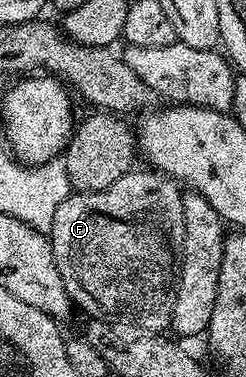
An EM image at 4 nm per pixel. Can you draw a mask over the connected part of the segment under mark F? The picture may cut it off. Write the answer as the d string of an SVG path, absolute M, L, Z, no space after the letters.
M130 170L123 178L119 178L119 182L111 182L111 186L107 186L107 190L73 192L63 203L58 204L53 225L47 235L53 246L53 257L57 263L59 274L63 278L63 286L69 291L69 299L78 309L82 308L86 312L86 317L95 320L112 320L147 332L160 333L170 327L172 318L174 284L177 282L178 257L181 251L181 239L184 236L183 192L174 181L167 176L162 176L156 170L137 171Z

